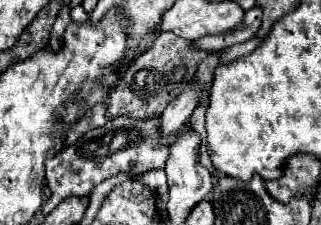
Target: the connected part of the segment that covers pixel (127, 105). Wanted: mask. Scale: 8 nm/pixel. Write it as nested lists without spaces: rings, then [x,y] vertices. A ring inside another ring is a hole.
[[[162,32],[152,44],[152,48],[126,68],[118,86],[110,94],[110,102],[108,102],[110,106],[106,116],[114,118],[114,116],[128,114],[132,118],[150,118],[154,114],[160,114],[194,78],[198,64],[208,54],[210,52],[194,48],[194,42],[184,40],[174,32]]]

